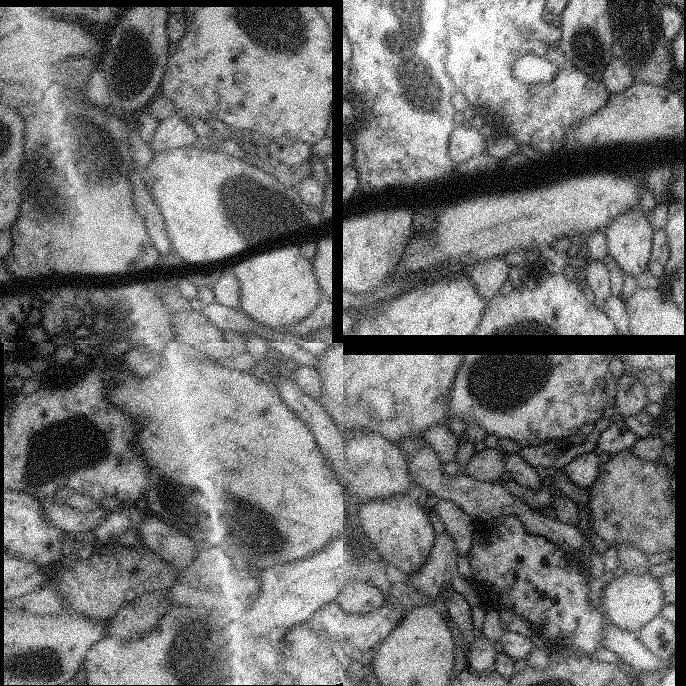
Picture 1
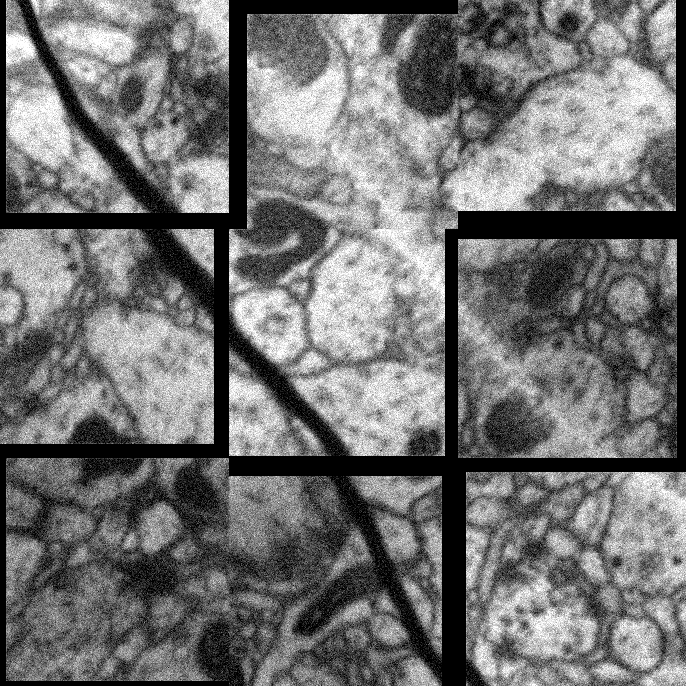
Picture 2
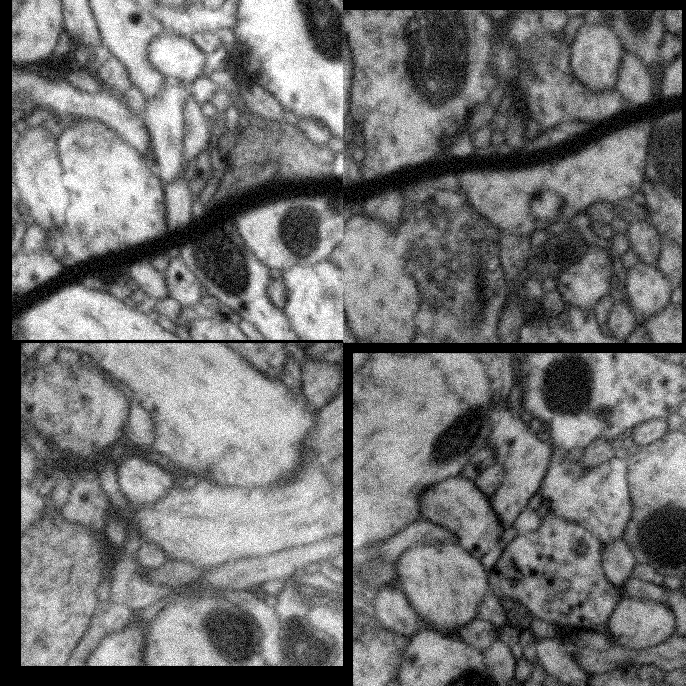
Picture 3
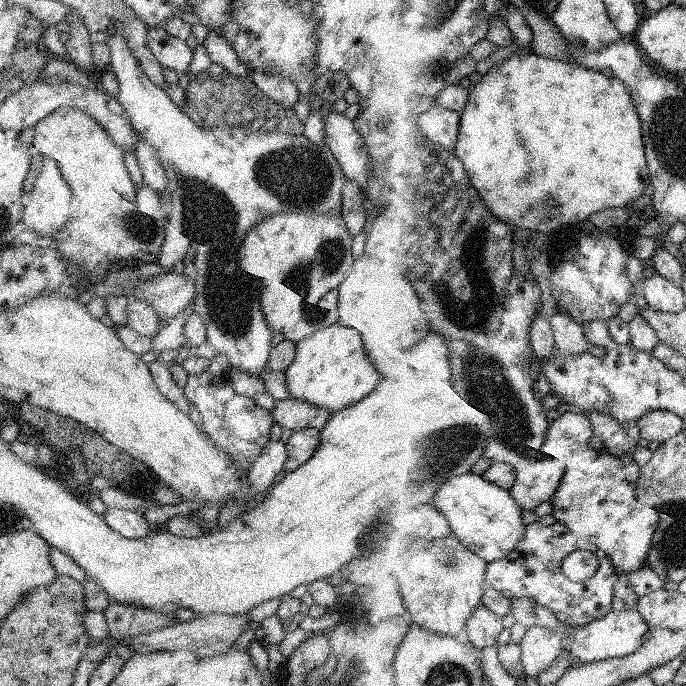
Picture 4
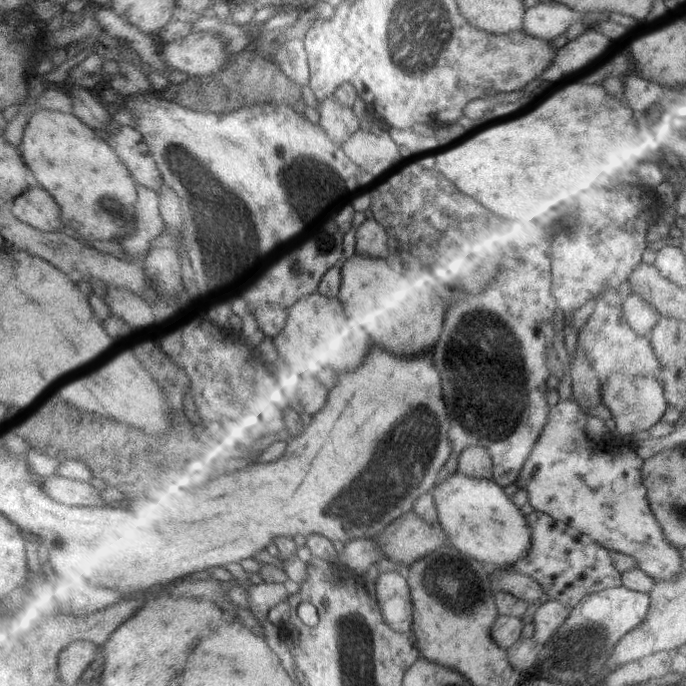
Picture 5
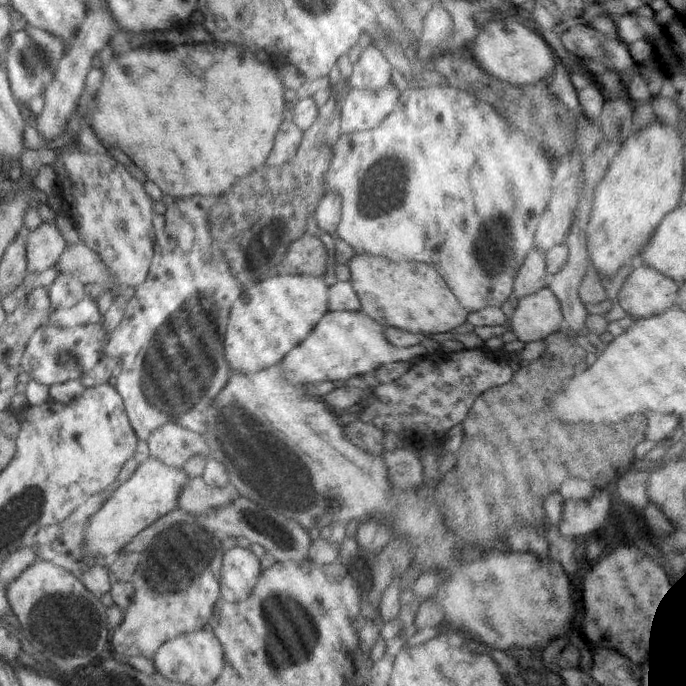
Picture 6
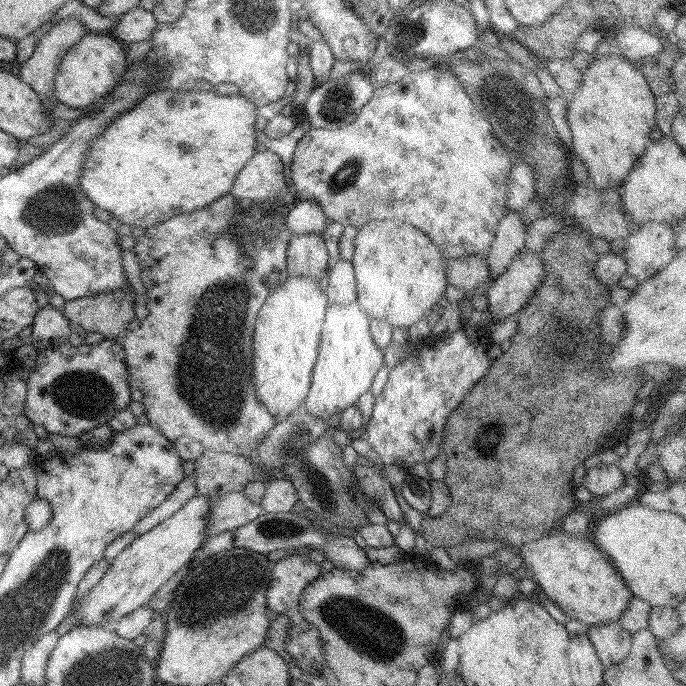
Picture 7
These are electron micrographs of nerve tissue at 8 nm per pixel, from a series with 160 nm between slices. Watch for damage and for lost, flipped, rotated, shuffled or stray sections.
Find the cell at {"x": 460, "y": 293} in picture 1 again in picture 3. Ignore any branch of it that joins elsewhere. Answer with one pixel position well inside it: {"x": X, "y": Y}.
{"x": 404, "y": 425}

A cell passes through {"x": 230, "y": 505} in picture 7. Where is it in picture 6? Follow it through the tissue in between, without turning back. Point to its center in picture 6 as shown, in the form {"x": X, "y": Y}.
{"x": 196, "y": 498}

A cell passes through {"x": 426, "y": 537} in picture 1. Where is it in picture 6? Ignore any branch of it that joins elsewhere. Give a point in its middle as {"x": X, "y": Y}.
{"x": 175, "y": 580}

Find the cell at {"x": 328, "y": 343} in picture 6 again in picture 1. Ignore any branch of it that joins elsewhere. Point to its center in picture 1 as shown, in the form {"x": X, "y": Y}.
{"x": 280, "y": 289}

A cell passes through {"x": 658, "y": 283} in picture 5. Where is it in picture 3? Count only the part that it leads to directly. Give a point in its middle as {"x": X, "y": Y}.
{"x": 677, "y": 332}

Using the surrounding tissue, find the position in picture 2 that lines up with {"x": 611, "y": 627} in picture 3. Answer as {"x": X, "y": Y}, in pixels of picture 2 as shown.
{"x": 598, "y": 654}

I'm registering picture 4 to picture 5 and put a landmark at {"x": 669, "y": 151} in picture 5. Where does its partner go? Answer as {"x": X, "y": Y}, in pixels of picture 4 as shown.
{"x": 660, "y": 172}

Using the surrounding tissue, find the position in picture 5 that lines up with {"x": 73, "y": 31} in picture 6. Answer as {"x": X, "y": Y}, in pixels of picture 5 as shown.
{"x": 638, "y": 86}

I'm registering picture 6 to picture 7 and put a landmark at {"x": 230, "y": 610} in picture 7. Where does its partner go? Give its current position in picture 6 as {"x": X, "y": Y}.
{"x": 180, "y": 594}

